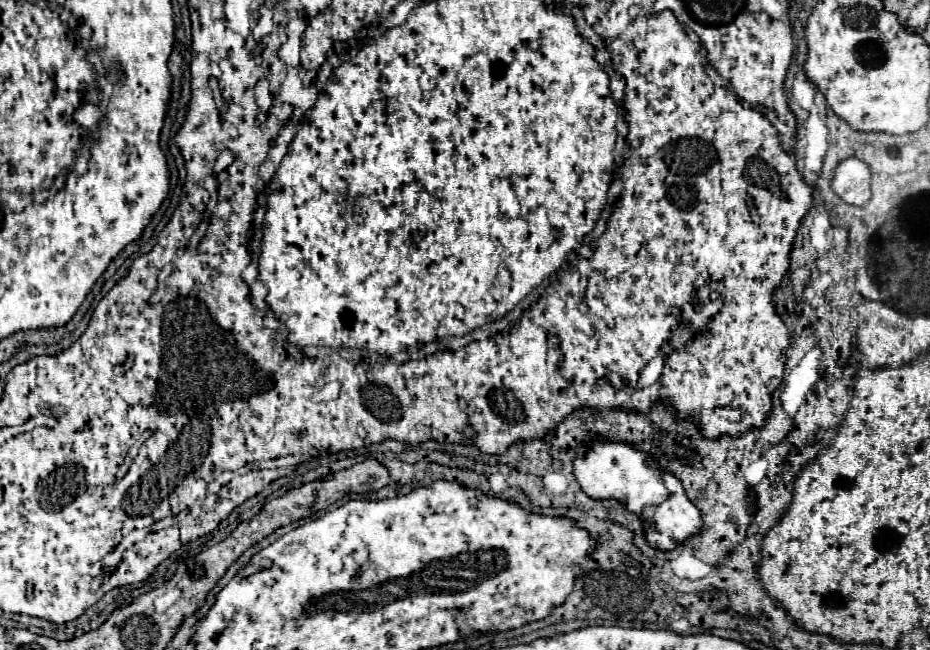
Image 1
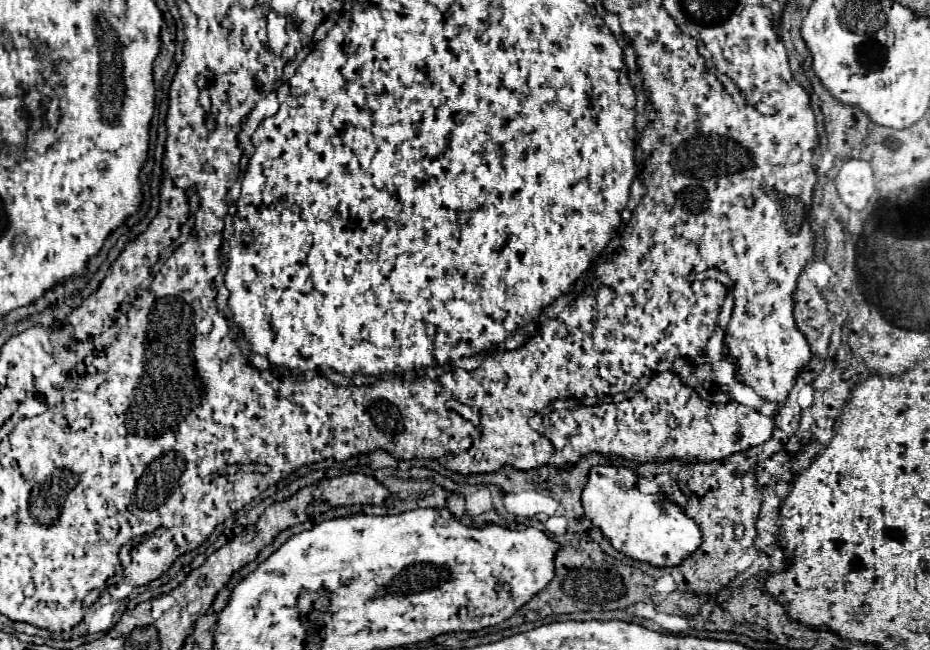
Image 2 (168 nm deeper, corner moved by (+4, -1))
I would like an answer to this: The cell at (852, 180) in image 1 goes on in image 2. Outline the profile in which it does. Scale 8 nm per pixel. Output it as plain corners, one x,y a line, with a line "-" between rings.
863,159
845,161
839,175
835,177
835,185
841,195
841,201
847,207
855,211
865,209
875,191
875,177
871,165

